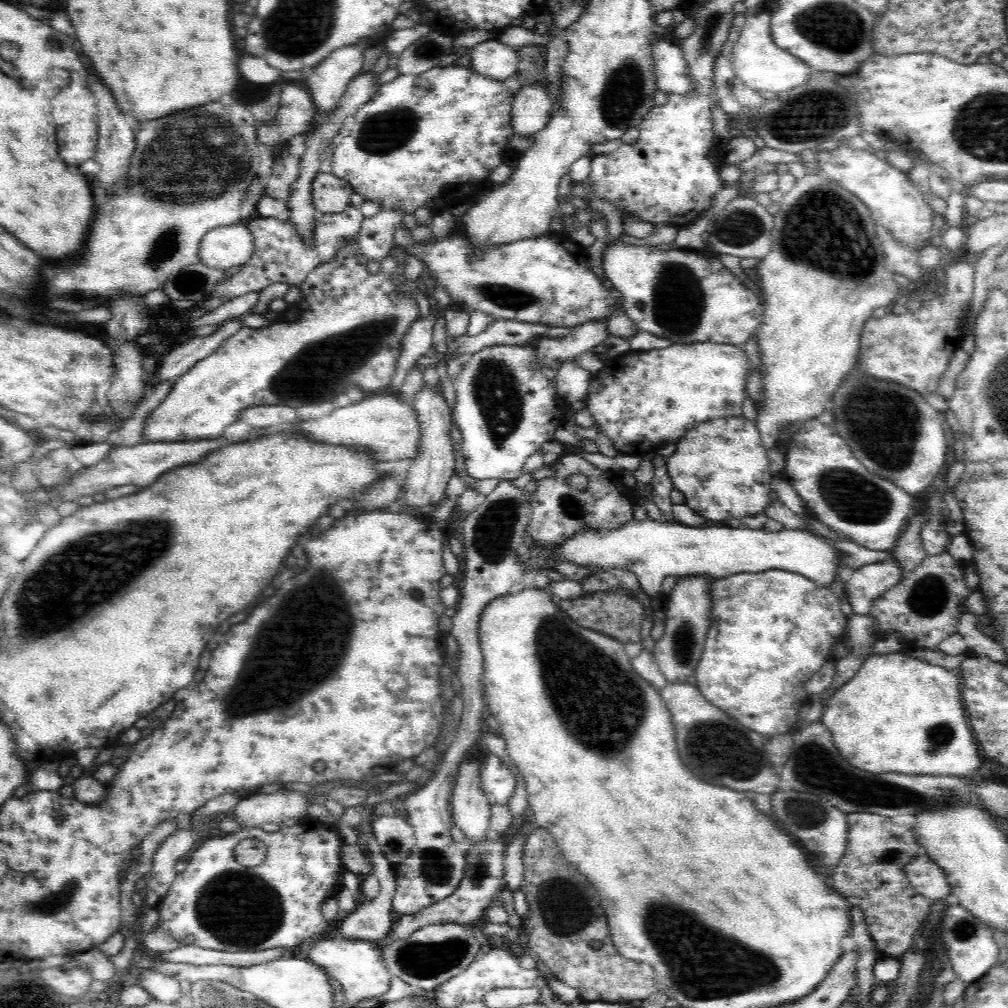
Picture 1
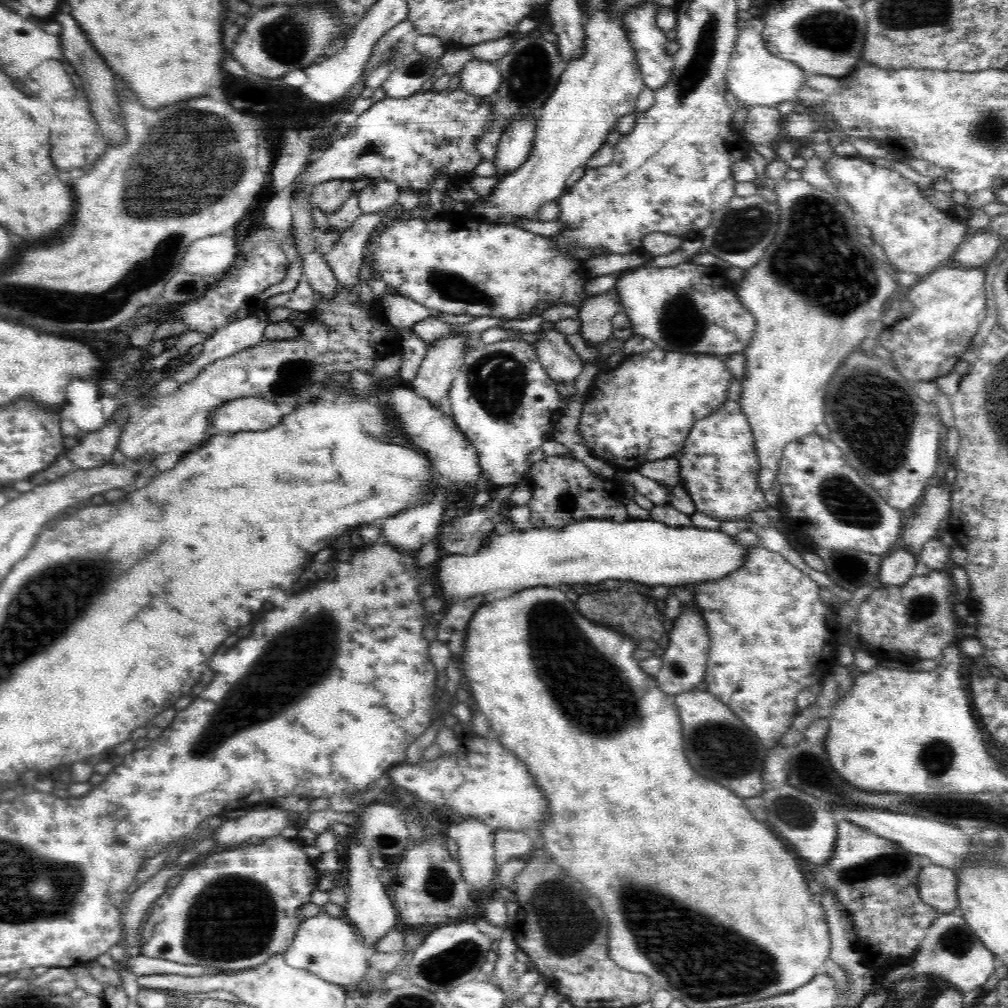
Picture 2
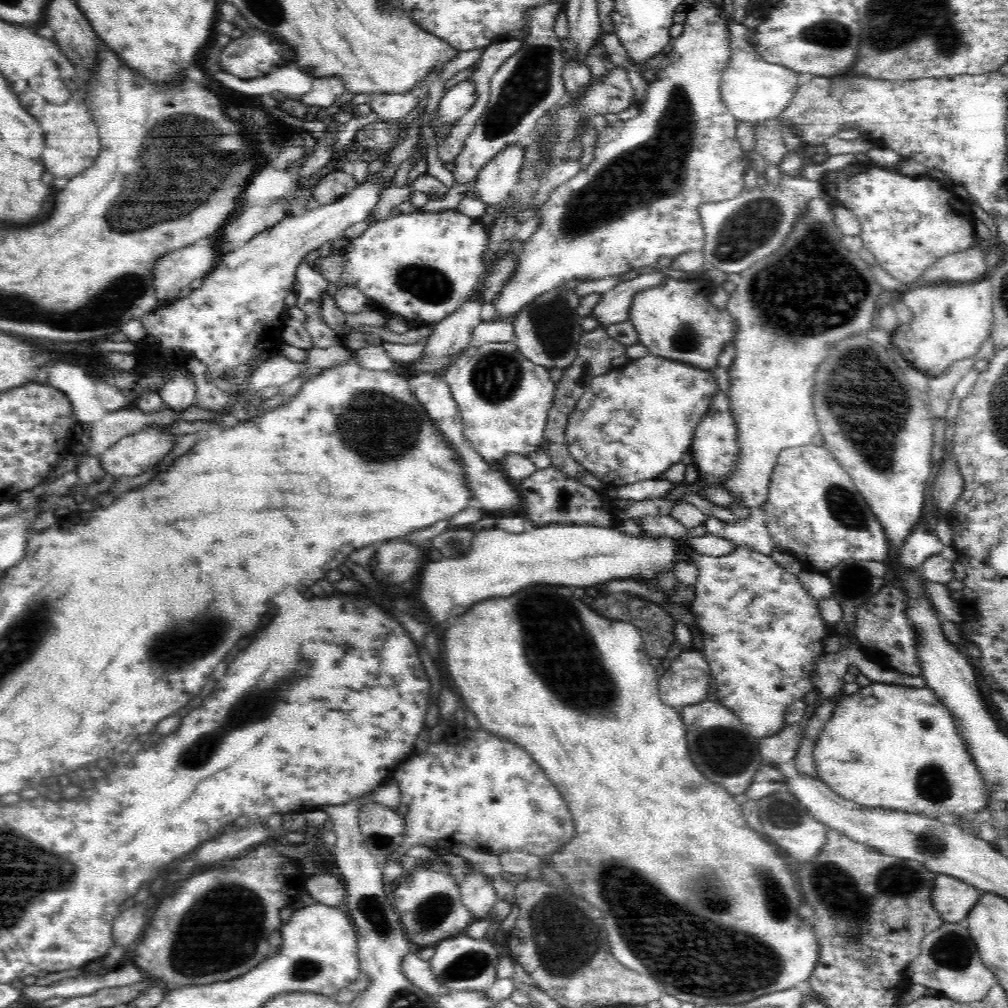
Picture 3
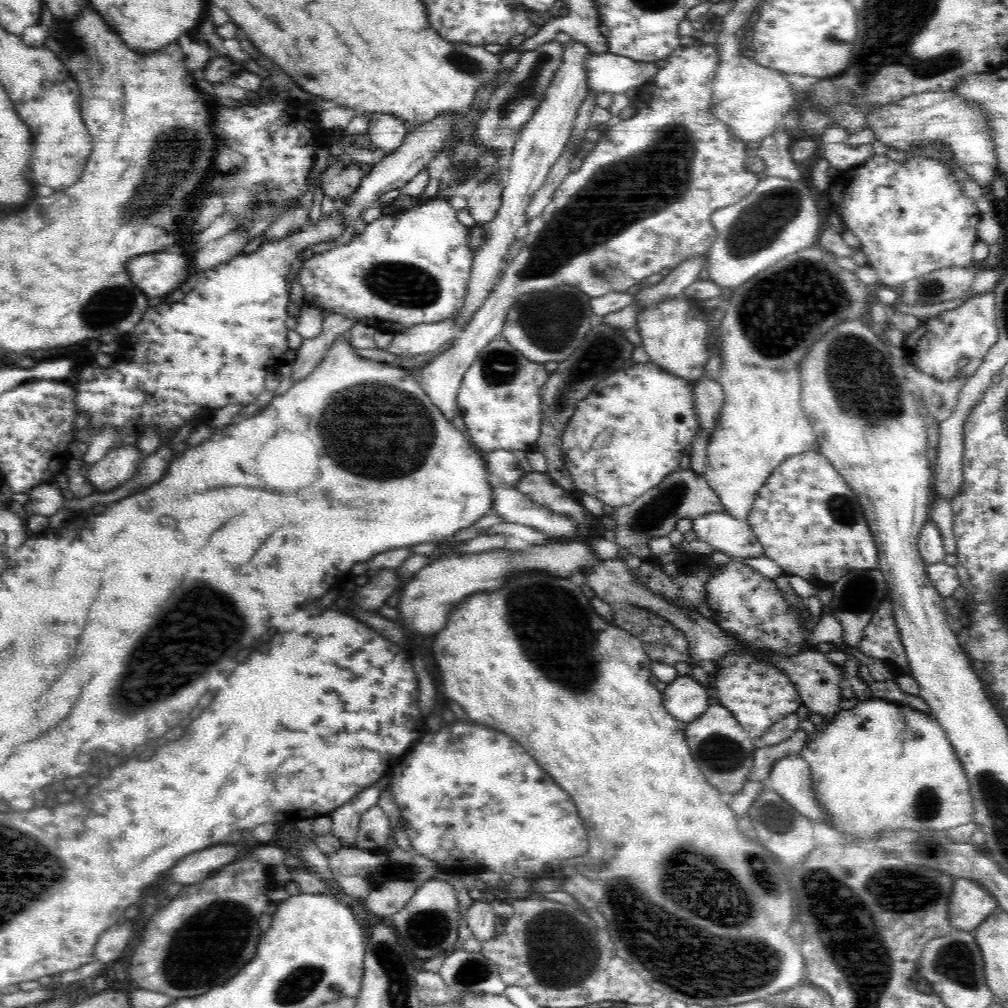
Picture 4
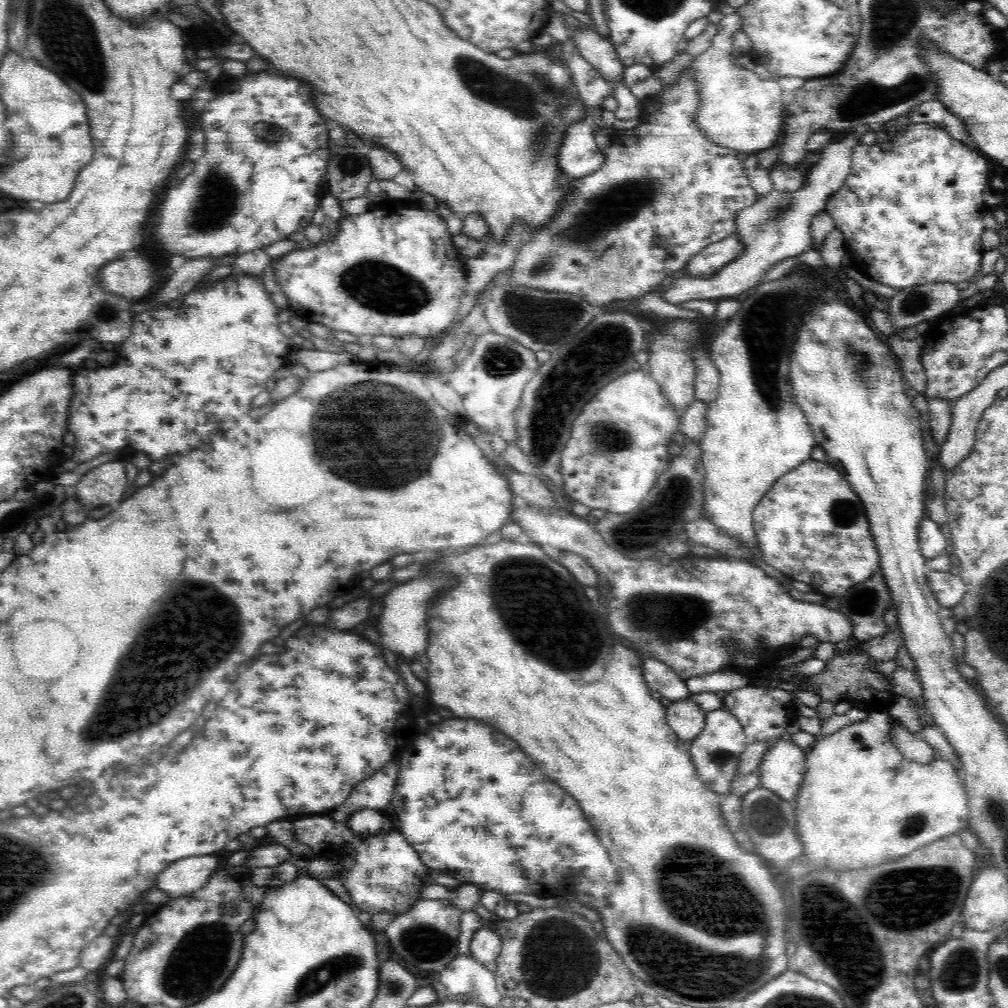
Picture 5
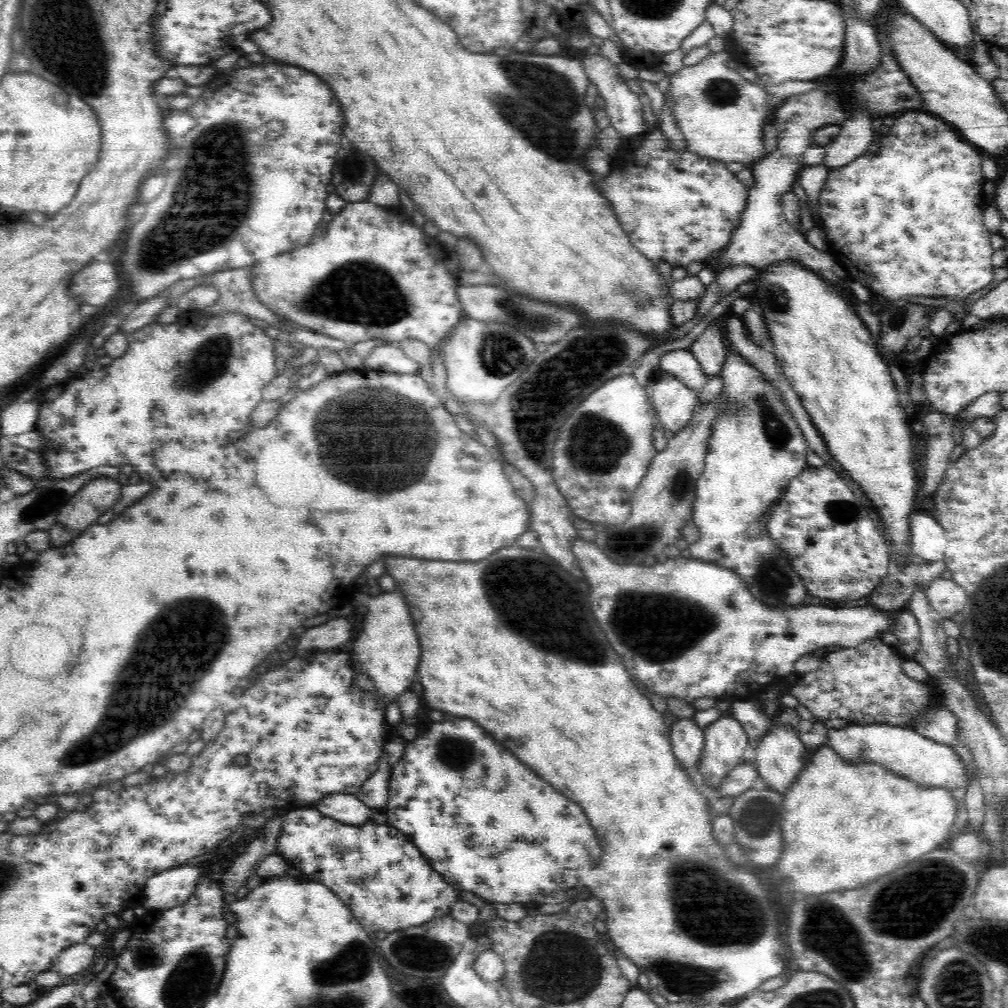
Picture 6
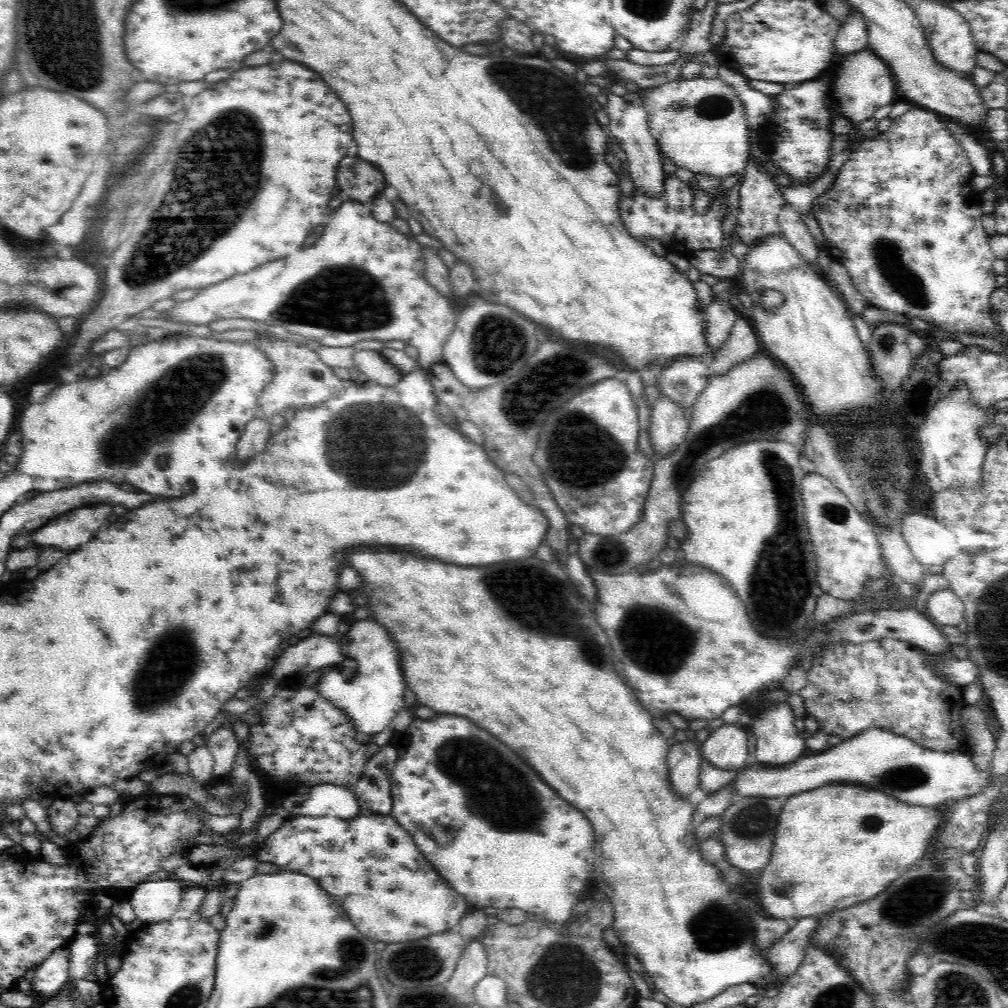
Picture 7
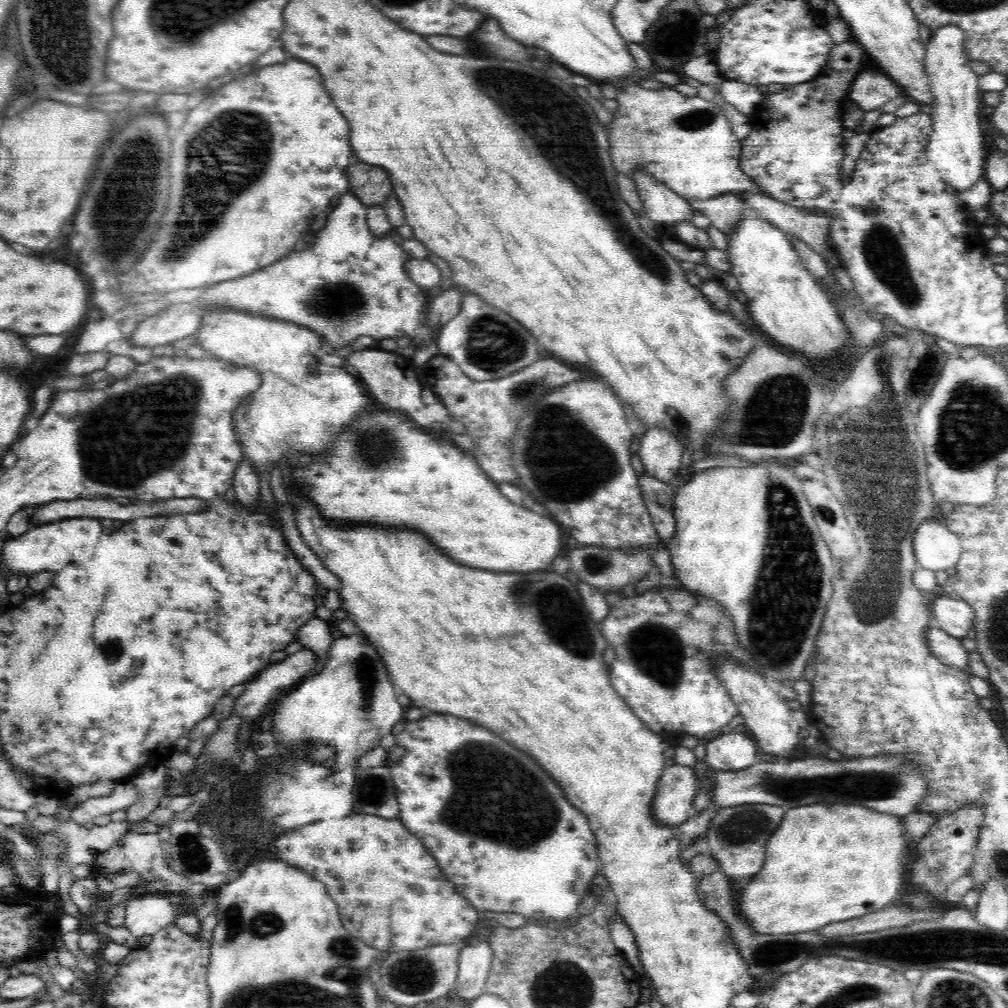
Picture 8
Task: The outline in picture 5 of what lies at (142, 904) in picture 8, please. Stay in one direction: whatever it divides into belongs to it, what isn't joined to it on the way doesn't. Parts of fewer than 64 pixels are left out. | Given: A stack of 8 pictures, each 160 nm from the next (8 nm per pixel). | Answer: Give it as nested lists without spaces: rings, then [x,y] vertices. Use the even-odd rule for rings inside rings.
[[[216,855],[190,856],[170,864],[155,882],[155,887],[178,898],[200,890],[221,869]]]

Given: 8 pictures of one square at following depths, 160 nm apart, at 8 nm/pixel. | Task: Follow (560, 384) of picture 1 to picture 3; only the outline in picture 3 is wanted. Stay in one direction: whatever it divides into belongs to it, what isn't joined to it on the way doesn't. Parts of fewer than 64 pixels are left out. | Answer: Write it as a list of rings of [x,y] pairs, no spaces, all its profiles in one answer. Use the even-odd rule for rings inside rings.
[[[576,282],[544,292],[530,304],[524,305],[511,322],[514,338],[510,342],[519,349],[524,358],[548,370],[570,366],[577,357],[579,340],[586,332],[580,327],[583,316],[576,315],[581,297],[572,288],[576,288]]]

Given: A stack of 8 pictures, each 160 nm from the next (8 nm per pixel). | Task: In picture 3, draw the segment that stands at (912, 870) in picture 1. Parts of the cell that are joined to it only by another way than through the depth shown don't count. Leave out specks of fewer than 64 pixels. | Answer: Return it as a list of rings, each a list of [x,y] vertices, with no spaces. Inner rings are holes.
[[[936,874],[936,890],[932,902],[945,922],[966,921],[980,900],[982,892],[974,885],[950,875]]]

